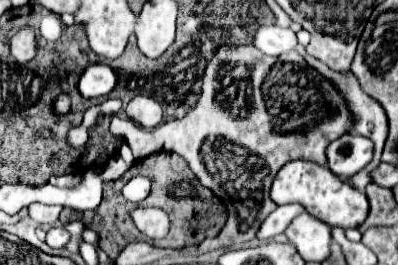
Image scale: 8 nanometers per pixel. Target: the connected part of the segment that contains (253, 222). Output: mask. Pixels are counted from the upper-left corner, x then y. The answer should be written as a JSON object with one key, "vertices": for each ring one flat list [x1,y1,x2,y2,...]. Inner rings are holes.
{"vertices":[[277,25,259,27,253,45,265,55,255,47,235,47,229,51,225,45,219,47,205,71,199,103,185,117,171,119,155,129,141,129,133,121,119,117,111,121,111,127,121,127,121,137,129,141,137,161,151,153,175,151,185,157,201,185,223,199,229,219,221,235,213,241,213,249,253,241,265,217,277,209,269,197,269,187,277,171,293,159,325,165,325,147,349,133,355,125,345,97,333,87,331,79,307,65,305,57,295,51,297,44,297,35,291,29],[267,55,279,55,279,61,275,63,275,57],[245,67,249,67,249,73],[219,71,223,75,223,93,218,102],[221,103,231,105,233,115,241,115,241,119,233,119,229,107,221,107]]}

